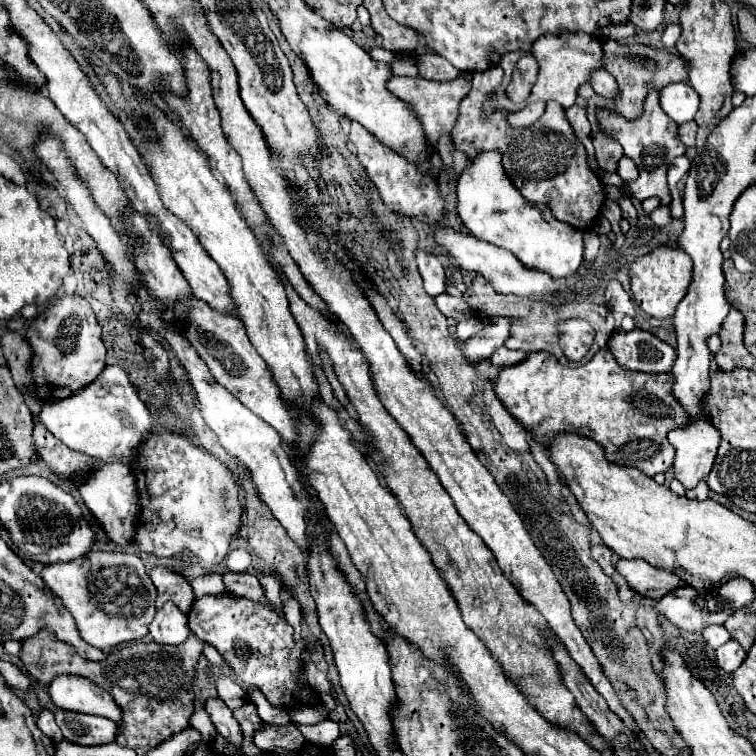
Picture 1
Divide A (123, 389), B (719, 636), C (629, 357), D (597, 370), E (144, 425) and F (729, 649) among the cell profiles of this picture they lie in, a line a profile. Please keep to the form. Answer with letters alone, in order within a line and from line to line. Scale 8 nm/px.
A E
B
C
D
F

